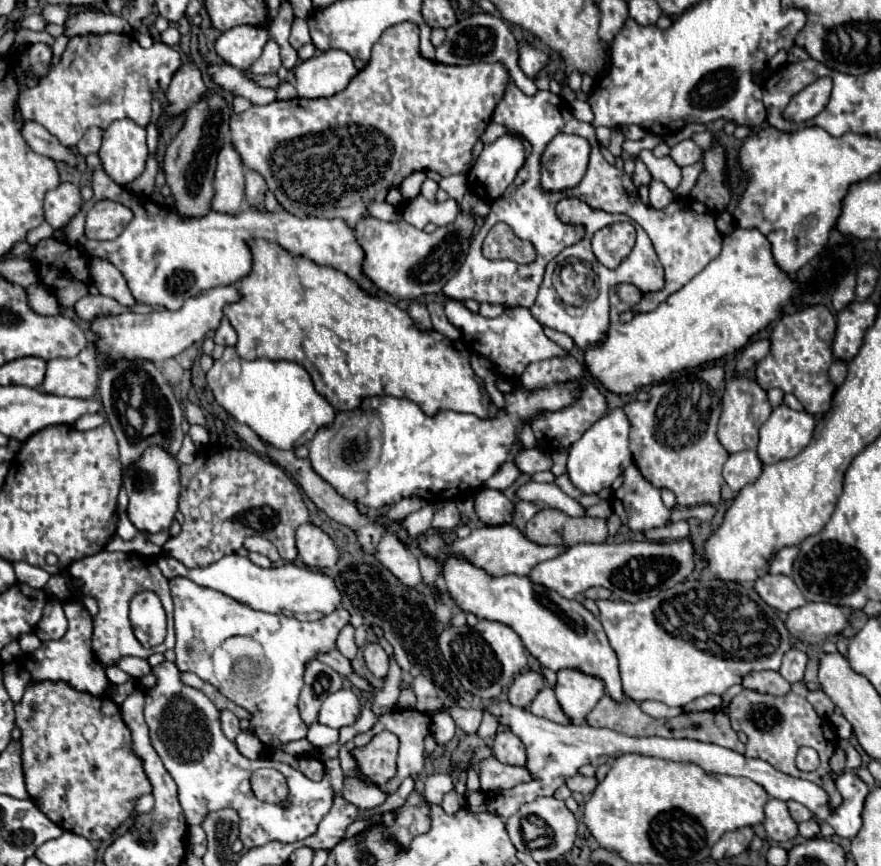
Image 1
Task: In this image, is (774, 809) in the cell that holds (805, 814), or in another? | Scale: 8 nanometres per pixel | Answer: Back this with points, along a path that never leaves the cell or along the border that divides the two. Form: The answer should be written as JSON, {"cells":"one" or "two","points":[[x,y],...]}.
{"cells":"two","points":[[786,802],[789,813],[793,818],[793,821],[795,821],[795,823],[798,824]]}

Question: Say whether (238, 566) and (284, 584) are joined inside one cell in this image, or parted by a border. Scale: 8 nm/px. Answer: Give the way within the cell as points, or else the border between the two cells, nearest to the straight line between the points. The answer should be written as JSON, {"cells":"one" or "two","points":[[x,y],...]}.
{"cells":"one","points":[[252,584],[283,585]]}

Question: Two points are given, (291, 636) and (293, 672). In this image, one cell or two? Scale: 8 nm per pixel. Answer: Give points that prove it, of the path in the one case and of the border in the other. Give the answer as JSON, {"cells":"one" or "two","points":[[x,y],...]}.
{"cells":"one","points":[[291,654]]}

